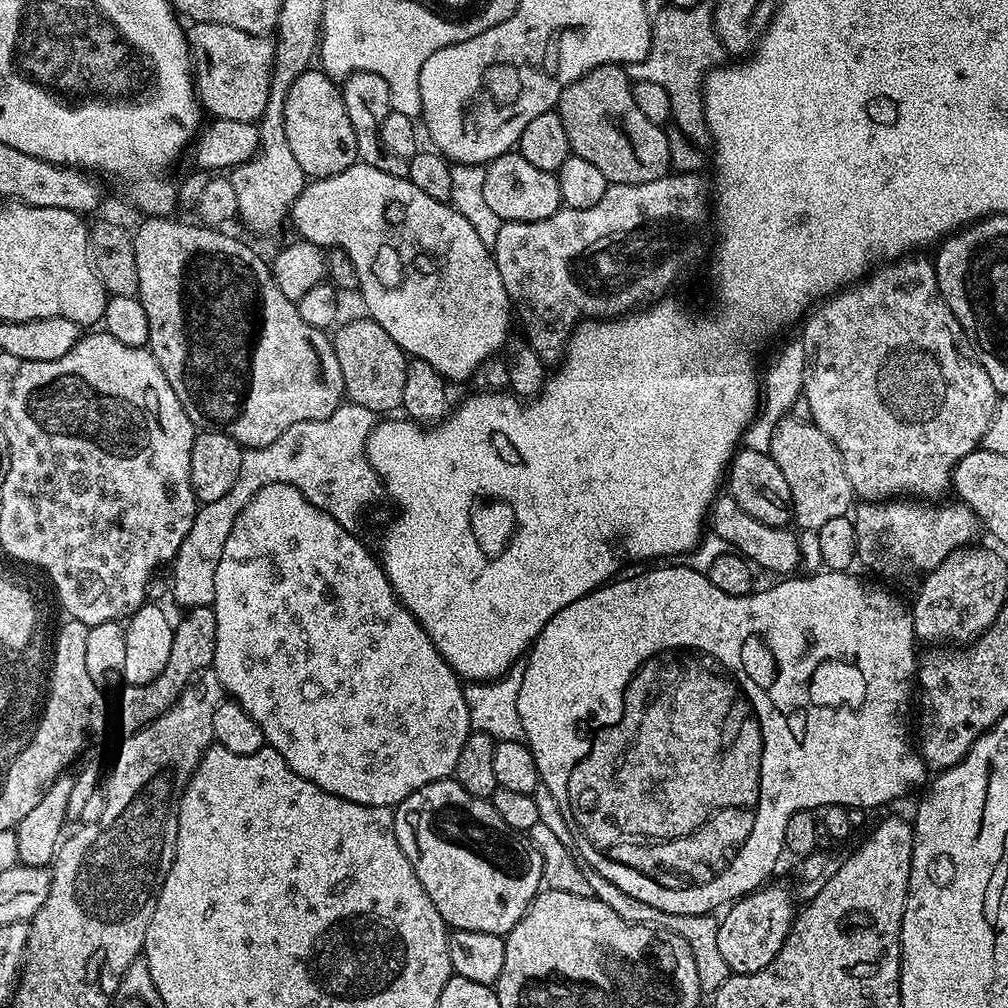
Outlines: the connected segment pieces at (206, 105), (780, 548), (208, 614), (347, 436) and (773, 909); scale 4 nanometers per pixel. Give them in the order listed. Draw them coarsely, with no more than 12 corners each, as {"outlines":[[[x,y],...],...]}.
{"outlines":[[[238,26],[187,29],[200,107],[256,122],[275,43]],[[717,495],[710,528],[757,569],[788,578],[801,567],[799,535],[750,518]],[[187,609],[170,662],[149,684],[125,687],[116,708],[131,734],[168,712],[212,667],[216,615]],[[344,402],[247,449],[199,505],[170,572],[214,576],[238,514],[294,485],[355,529],[382,496],[366,454],[377,413]],[[765,885],[721,917],[733,975],[772,964],[795,920],[788,889]]]}

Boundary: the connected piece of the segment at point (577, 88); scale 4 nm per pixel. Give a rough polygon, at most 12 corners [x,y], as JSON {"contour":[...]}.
{"contour":[[621,65],[575,80],[558,111],[569,149],[609,184],[670,172],[667,131]]}

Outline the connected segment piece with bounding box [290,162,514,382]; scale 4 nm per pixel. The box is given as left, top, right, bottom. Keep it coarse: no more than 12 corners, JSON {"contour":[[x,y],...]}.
{"contour":[[357,162],[305,183],[367,315],[445,381],[510,339],[492,249],[451,203]]}

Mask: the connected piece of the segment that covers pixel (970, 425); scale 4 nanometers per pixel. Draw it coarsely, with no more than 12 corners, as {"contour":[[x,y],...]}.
{"contour":[[931,259],[803,321],[861,501],[940,498],[998,393]]}

